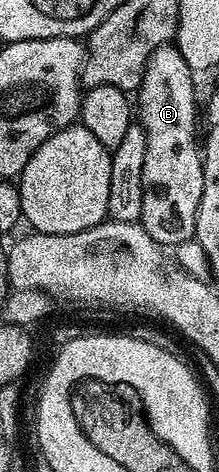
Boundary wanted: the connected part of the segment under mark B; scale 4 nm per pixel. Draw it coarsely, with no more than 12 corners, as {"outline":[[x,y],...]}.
{"outline":[[176,43],[135,93],[147,138],[139,222],[194,239],[203,198],[195,74]]}

